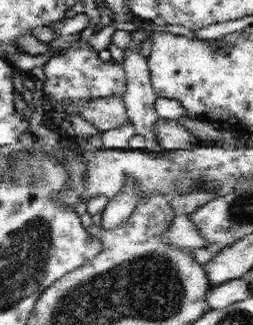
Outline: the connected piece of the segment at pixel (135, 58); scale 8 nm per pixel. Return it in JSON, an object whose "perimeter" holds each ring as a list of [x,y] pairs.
{"perimeter":[[[136,49],[128,51],[123,61],[128,86],[127,95],[123,98],[130,123],[135,133],[144,137],[144,152],[158,157],[168,155],[168,150],[162,148],[156,128],[160,122],[156,100],[158,95],[153,89],[151,74],[147,60]]]}

